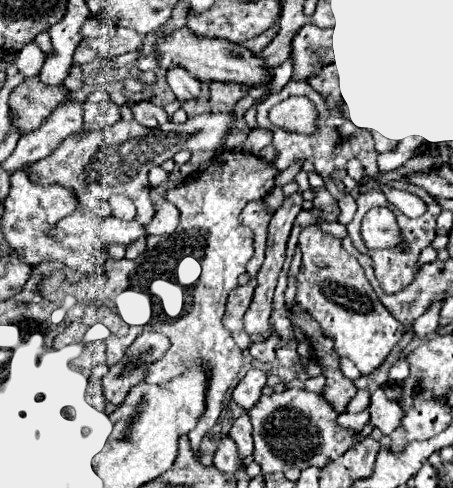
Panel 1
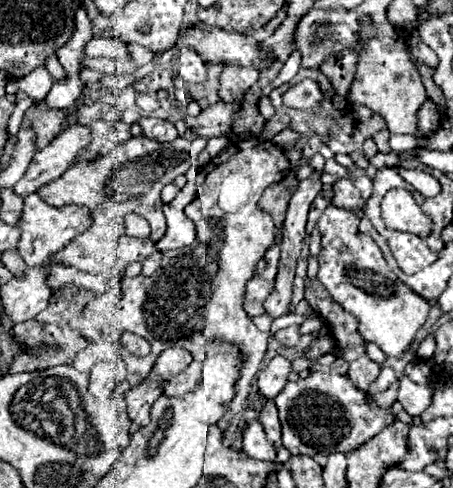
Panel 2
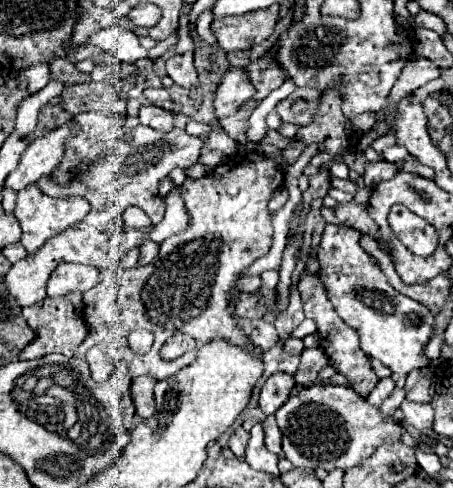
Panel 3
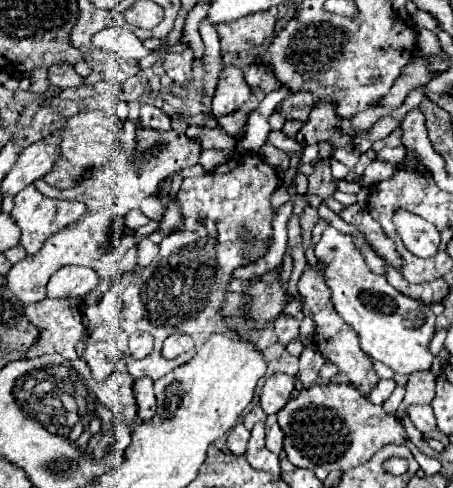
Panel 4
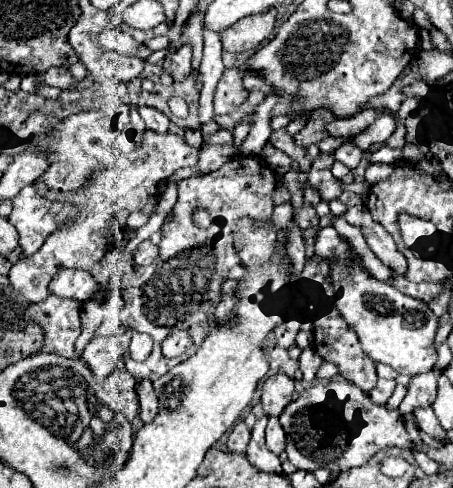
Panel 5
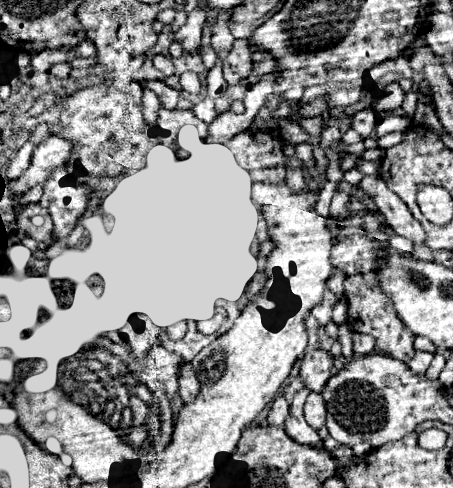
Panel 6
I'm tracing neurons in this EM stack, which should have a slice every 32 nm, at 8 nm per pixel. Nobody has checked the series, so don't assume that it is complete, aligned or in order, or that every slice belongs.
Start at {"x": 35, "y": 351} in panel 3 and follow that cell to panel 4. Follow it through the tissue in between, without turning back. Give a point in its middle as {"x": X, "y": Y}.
{"x": 60, "y": 320}

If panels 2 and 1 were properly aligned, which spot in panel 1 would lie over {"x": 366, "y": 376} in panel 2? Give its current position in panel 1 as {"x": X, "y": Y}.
{"x": 341, "y": 394}

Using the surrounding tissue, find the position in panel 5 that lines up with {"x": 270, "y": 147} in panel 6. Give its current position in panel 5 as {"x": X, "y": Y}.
{"x": 257, "y": 177}

